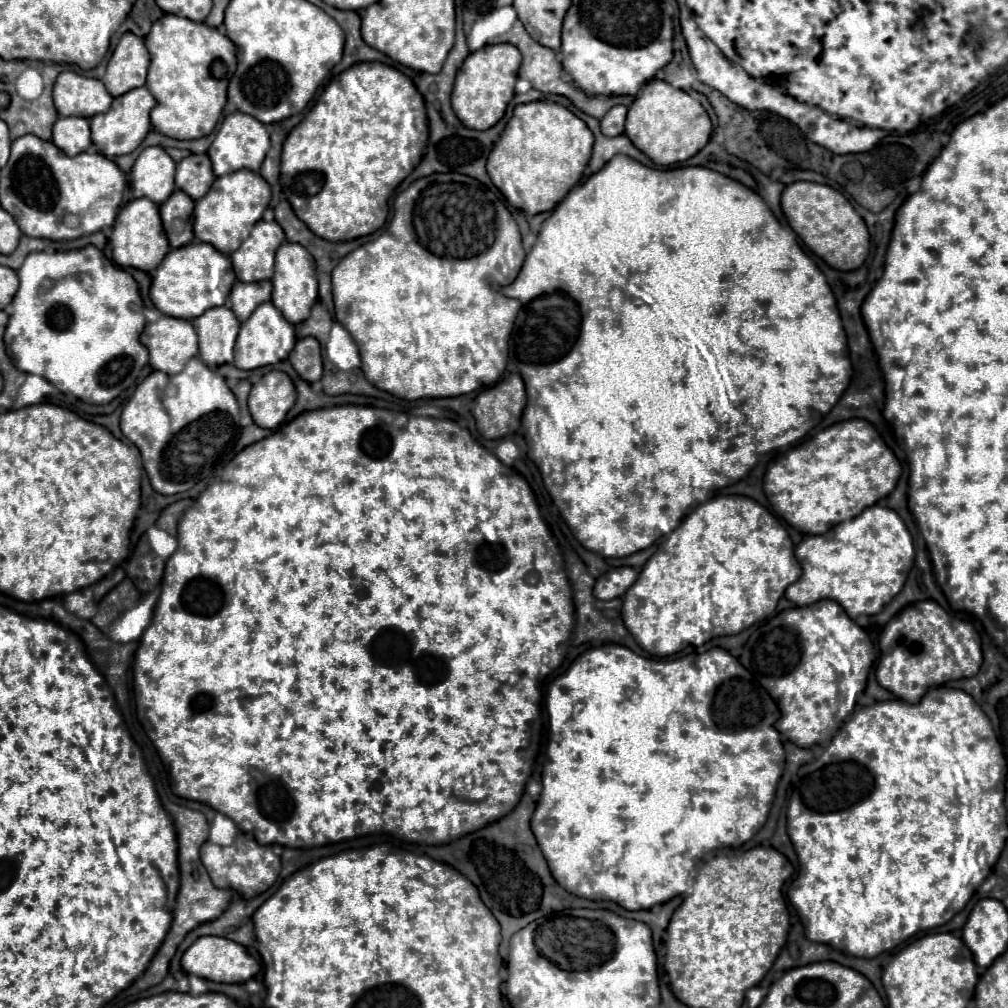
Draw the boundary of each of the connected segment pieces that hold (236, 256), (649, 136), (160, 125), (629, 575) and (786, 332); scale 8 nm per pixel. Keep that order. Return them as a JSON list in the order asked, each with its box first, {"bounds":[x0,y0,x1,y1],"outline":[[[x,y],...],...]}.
[{"bounds":[231,221,285,283],"outline":[[[259,221],[253,227],[251,235],[241,243],[241,247],[231,253],[237,279],[243,283],[271,279],[275,251],[283,239],[285,233],[275,221]]]},{"bounds":[625,79,711,165],"outline":[[[651,79],[643,85],[639,97],[629,107],[625,123],[625,137],[629,137],[633,145],[637,145],[637,149],[641,149],[655,165],[675,165],[687,161],[707,145],[711,131],[711,119],[701,103],[685,91],[659,79]]]},{"bounds":[144,15,237,139],"outline":[[[163,15],[155,21],[144,41],[151,53],[147,89],[157,99],[150,113],[153,129],[173,139],[209,135],[221,117],[227,101],[227,85],[235,73],[237,57],[233,41],[205,23],[177,15]]]},{"bounds":[593,567,637,601],"outline":[[[617,567],[597,579],[593,587],[593,595],[603,601],[623,597],[635,579],[637,579],[637,571],[633,567]]]},{"bounds":[501,157,851,557],"outline":[[[613,157],[613,161],[609,161],[599,173],[591,175],[583,185],[575,187],[549,215],[549,219],[543,221],[543,227],[539,231],[539,237],[533,245],[533,249],[529,251],[529,255],[525,257],[525,265],[521,267],[521,273],[517,275],[517,281],[513,281],[511,285],[501,289],[503,295],[519,299],[523,303],[517,321],[515,321],[515,329],[511,335],[511,343],[509,343],[509,357],[517,361],[517,369],[525,381],[525,389],[527,389],[527,407],[523,411],[522,425],[520,434],[524,437],[528,455],[535,461],[535,465],[541,471],[543,483],[553,499],[553,503],[557,505],[557,509],[561,511],[563,519],[567,521],[567,525],[573,529],[577,541],[589,549],[595,551],[603,557],[627,557],[631,553],[637,553],[641,549],[647,549],[649,545],[653,545],[659,537],[669,535],[687,515],[687,511],[695,505],[699,505],[701,501],[705,501],[709,497],[711,491],[723,489],[739,479],[743,479],[749,469],[759,461],[761,455],[771,453],[775,449],[781,447],[789,447],[797,441],[801,441],[815,425],[819,425],[819,421],[831,411],[831,407],[837,403],[837,399],[841,397],[841,393],[847,389],[849,385],[849,373],[851,373],[851,361],[847,351],[847,339],[845,339],[845,331],[841,325],[841,317],[837,311],[837,303],[835,297],[823,277],[823,273],[817,269],[817,265],[801,251],[797,237],[793,235],[793,229],[787,225],[781,225],[771,209],[767,207],[767,203],[753,193],[749,187],[741,185],[739,181],[733,181],[717,171],[711,171],[707,167],[677,167],[677,169],[651,169],[645,167],[637,161],[633,161],[631,157]]]}]

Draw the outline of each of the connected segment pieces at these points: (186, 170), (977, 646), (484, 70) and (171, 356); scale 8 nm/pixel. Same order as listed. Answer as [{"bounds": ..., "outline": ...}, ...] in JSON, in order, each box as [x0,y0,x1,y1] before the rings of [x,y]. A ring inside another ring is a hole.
[{"bounds":[175,155,215,201],"outline":[[[189,155],[177,163],[175,183],[181,191],[189,193],[193,201],[201,199],[209,191],[209,185],[213,185],[213,181],[215,175],[207,155]]]},{"bounds":[877,601,981,704],"outline":[[[917,601],[901,609],[879,637],[881,657],[877,663],[877,681],[895,697],[916,704],[933,687],[947,681],[975,677],[981,663],[981,643],[969,621],[951,617],[935,601]]]},{"bounds":[451,43,521,131],"outline":[[[511,43],[487,45],[465,59],[455,79],[451,105],[455,115],[467,129],[485,131],[505,115],[509,101],[513,99],[513,87],[517,81],[519,65],[521,65],[521,53]]]},{"bounds":[141,315,197,375],"outline":[[[167,315],[145,325],[141,343],[149,349],[151,367],[169,375],[179,373],[197,355],[197,333],[193,325]]]}]

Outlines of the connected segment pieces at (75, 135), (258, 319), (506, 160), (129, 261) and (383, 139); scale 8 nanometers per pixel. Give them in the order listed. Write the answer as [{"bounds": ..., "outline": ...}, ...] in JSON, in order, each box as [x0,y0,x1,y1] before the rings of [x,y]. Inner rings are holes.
[{"bounds":[53,117,91,157],"outline":[[[59,117],[53,125],[53,143],[69,157],[83,153],[91,147],[89,119],[83,117]]]},{"bounds":[235,301,295,371],"outline":[[[271,301],[261,303],[253,311],[253,315],[241,323],[241,333],[237,335],[235,367],[249,371],[249,369],[265,367],[265,365],[275,365],[275,363],[287,359],[293,345],[295,345],[293,325],[289,325],[289,321],[285,321],[285,317],[281,317],[281,313],[277,313],[277,309]]]},{"bounds":[487,101,593,215],"outline":[[[533,101],[517,105],[501,141],[493,147],[487,173],[509,205],[527,215],[551,211],[581,179],[593,149],[593,133],[567,107]]]},{"bounds":[109,197,169,273],"outline":[[[145,197],[129,201],[119,211],[111,237],[109,237],[109,245],[113,251],[113,261],[121,267],[135,267],[135,269],[141,269],[145,273],[151,273],[163,261],[165,253],[169,251],[167,237],[163,235],[159,209],[153,201],[149,201]],[[111,237],[113,237],[113,243],[111,243]]]},{"bounds":[281,63,427,241],"outline":[[[357,63],[337,75],[307,117],[287,135],[281,185],[293,211],[317,237],[351,241],[383,227],[389,197],[419,165],[427,145],[425,101],[395,67]]]}]

